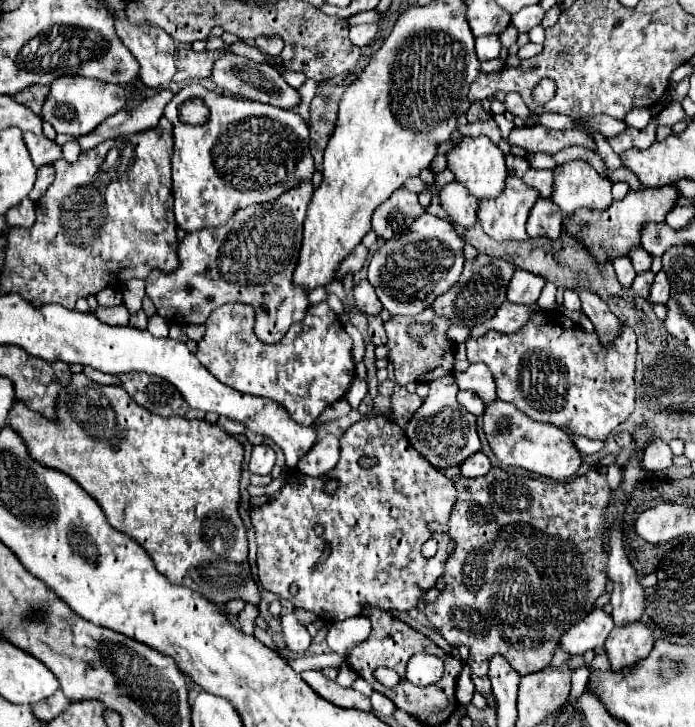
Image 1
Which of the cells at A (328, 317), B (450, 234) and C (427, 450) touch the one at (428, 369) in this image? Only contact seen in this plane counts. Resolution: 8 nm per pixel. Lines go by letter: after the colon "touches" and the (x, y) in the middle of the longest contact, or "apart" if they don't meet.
A: apart
B: touches (403, 315)
C: touches (440, 377)

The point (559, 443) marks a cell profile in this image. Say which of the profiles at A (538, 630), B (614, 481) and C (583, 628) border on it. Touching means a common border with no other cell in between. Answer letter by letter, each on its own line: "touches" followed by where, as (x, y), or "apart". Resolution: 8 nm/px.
A: touches (543, 475)
B: apart
C: apart

